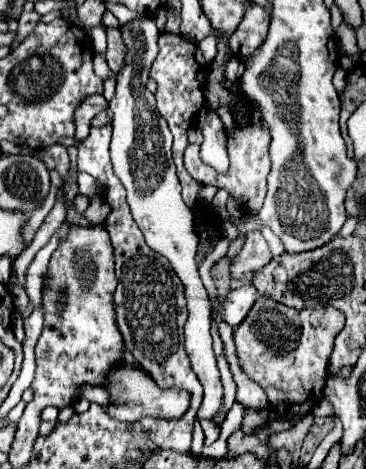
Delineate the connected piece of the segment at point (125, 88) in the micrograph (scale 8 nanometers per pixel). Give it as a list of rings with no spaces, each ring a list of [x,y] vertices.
[[[133,18],[131,22],[119,26],[119,30],[127,52],[125,52],[123,68],[117,72],[115,78],[115,96],[109,104],[113,112],[113,122],[111,122],[113,170],[127,190],[127,204],[131,208],[133,220],[137,222],[139,230],[145,236],[147,246],[171,262],[175,274],[179,276],[185,288],[187,312],[189,312],[189,318],[185,322],[185,352],[191,360],[191,368],[195,376],[199,378],[205,390],[197,417],[199,420],[211,419],[221,408],[223,388],[221,388],[219,368],[211,346],[211,302],[199,278],[197,260],[195,260],[199,238],[195,232],[193,210],[181,198],[181,188],[171,158],[173,136],[167,128],[167,122],[157,112],[155,96],[147,90],[149,70],[159,52],[157,46],[159,30],[151,18]]]

